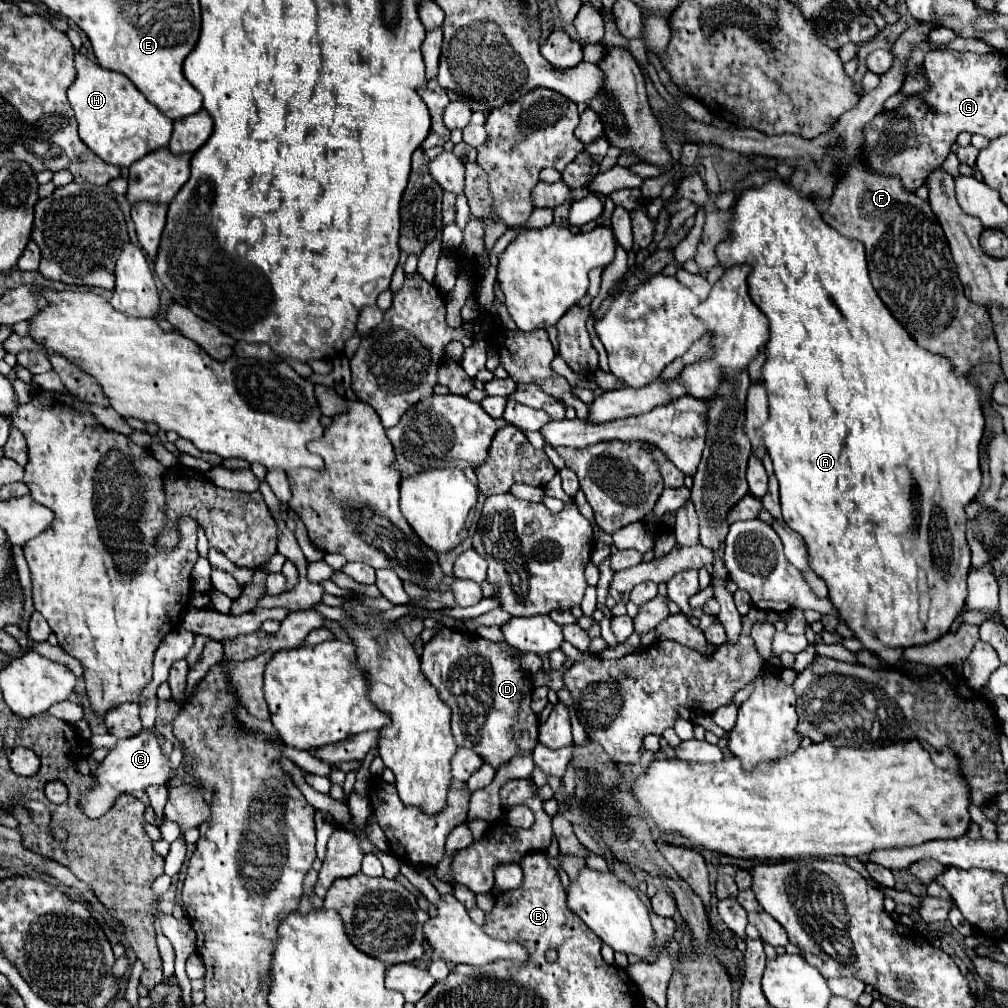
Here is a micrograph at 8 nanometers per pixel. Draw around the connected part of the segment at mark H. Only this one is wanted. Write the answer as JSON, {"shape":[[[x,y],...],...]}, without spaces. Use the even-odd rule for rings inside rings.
{"shape":[[[75,56],[77,78],[67,90],[71,108],[79,124],[79,138],[105,162],[115,166],[131,166],[145,154],[163,148],[171,140],[173,120],[163,116],[145,96],[135,88],[135,84],[119,74],[101,68],[87,56]]]}

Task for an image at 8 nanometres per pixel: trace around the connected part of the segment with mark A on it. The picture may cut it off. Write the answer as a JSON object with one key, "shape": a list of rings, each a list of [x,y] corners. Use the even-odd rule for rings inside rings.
{"shape":[[[775,178],[761,188],[745,190],[735,204],[731,224],[731,240],[717,246],[717,260],[723,268],[729,268],[733,264],[753,266],[749,274],[749,296],[771,324],[771,340],[767,342],[767,362],[763,368],[763,380],[769,394],[769,420],[763,426],[763,432],[765,446],[773,460],[779,483],[783,520],[791,530],[803,536],[809,552],[809,568],[825,580],[829,588],[829,600],[837,606],[837,610],[841,610],[841,620],[849,626],[861,646],[877,656],[883,664],[895,664],[903,656],[903,648],[917,644],[925,646],[949,632],[953,620],[965,606],[965,578],[971,566],[969,544],[965,540],[965,506],[981,488],[979,442],[983,436],[983,414],[977,388],[965,376],[957,378],[947,358],[931,354],[913,342],[909,332],[891,316],[891,312],[873,290],[865,262],[865,248],[861,246],[861,242],[845,238],[837,230],[827,226],[817,212],[815,202],[803,198],[797,190],[787,186],[785,180]],[[919,570],[923,570],[927,576],[927,594],[931,598],[929,628],[919,622]]]}

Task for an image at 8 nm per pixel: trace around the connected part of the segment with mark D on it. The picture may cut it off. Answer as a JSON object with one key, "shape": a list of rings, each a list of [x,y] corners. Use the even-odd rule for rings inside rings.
{"shape":[[[441,628],[423,648],[421,670],[425,678],[437,688],[439,698],[451,708],[451,734],[457,746],[475,750],[483,762],[495,770],[509,764],[515,756],[531,756],[537,746],[537,714],[531,710],[531,676],[521,668],[521,652],[505,642],[489,642],[477,634]]]}

